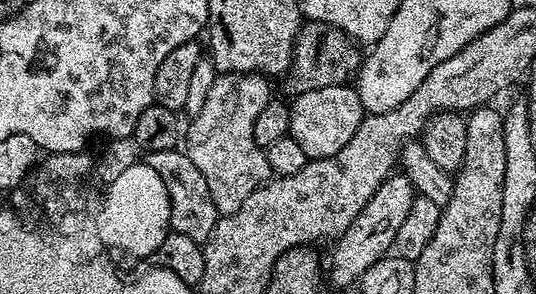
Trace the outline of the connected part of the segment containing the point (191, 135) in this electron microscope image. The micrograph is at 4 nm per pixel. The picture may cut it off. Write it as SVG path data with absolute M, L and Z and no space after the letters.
M223 72L212 82L204 110L190 121L190 129L184 132L184 151L192 158L196 170L204 174L208 190L212 190L212 202L223 216L230 216L252 194L255 188L267 183L272 173L264 149L256 142L252 130L260 110L272 99L271 81L256 72Z

